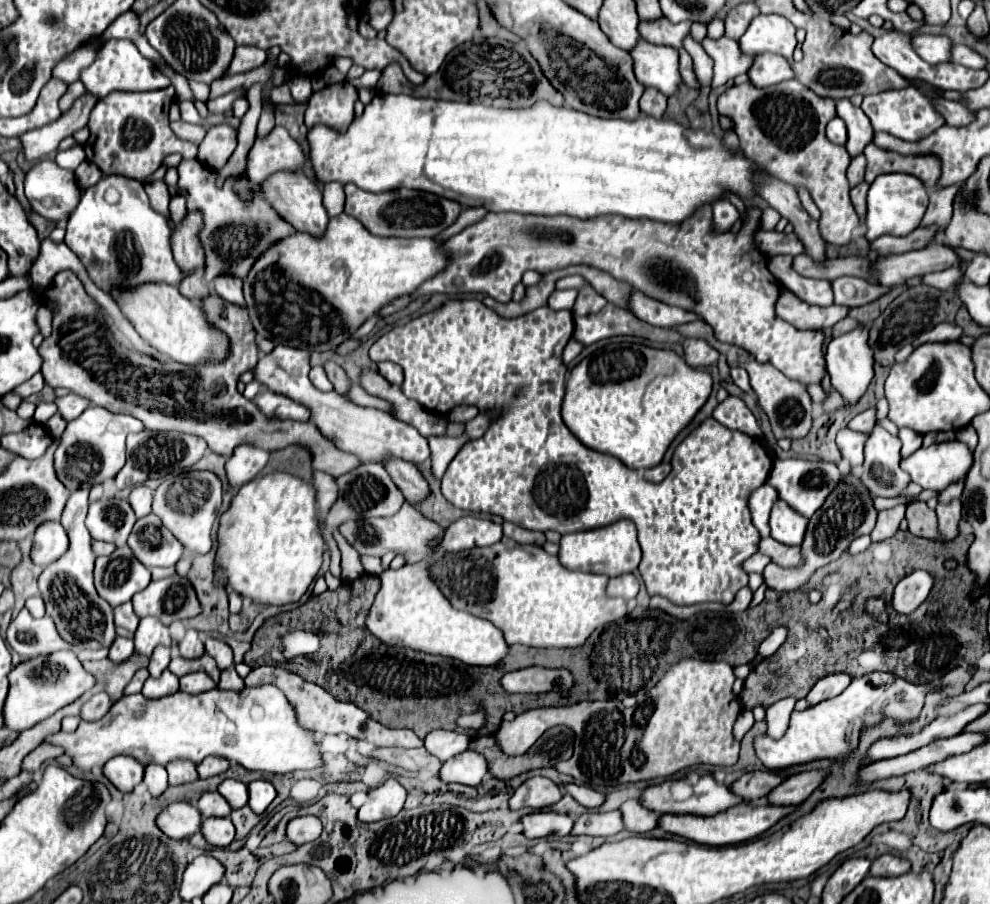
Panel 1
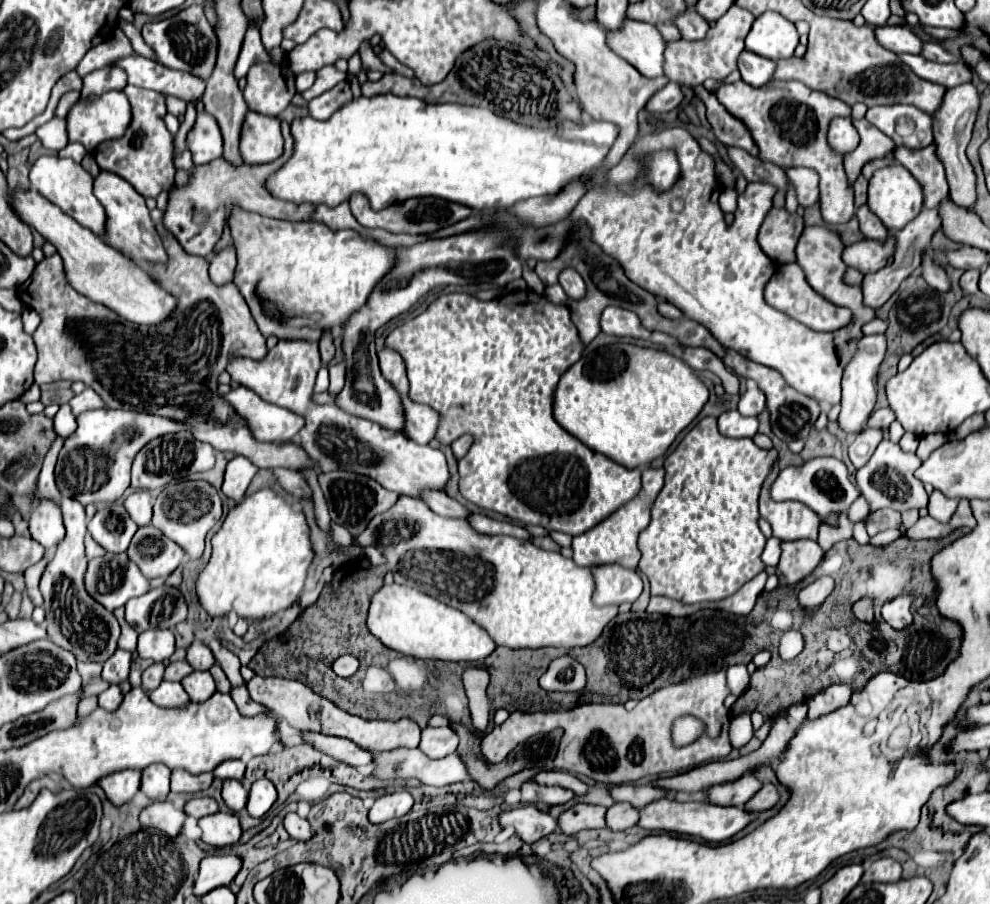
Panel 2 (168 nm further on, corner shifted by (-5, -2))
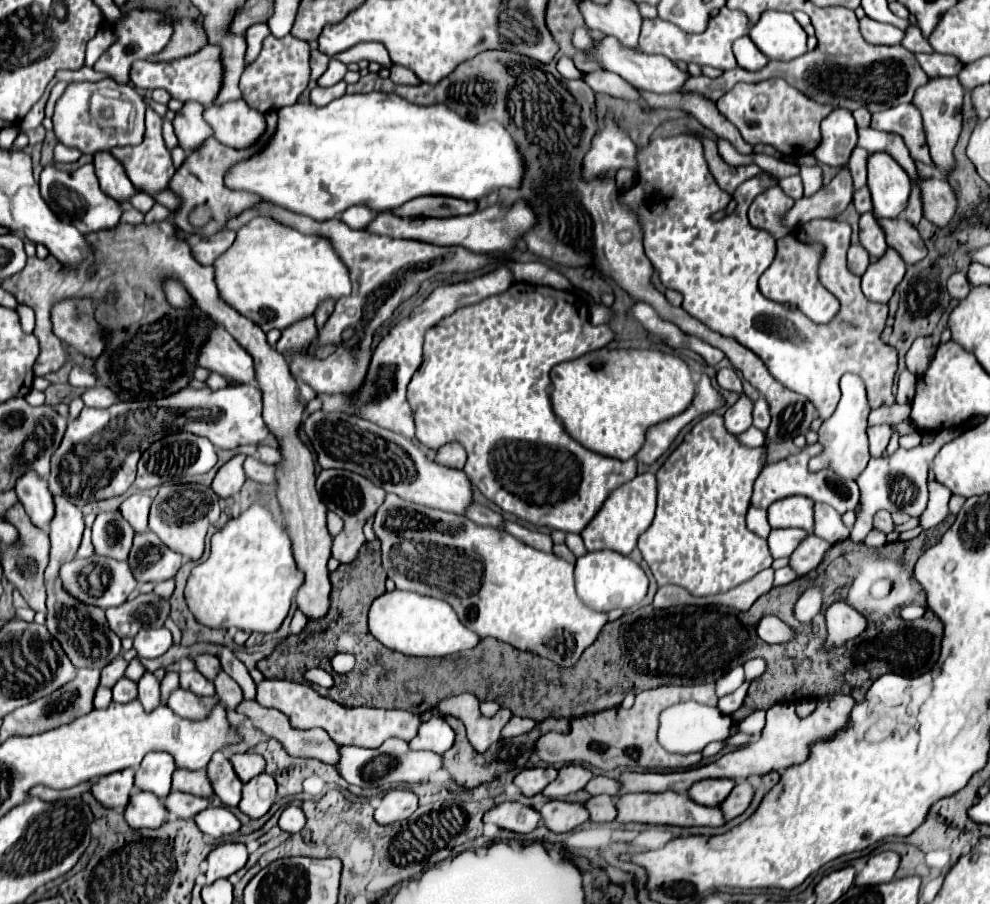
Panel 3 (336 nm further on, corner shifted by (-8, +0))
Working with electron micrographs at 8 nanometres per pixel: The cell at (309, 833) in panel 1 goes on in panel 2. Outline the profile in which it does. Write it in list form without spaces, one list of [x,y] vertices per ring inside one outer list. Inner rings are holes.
[[[297,814],[285,816],[285,828],[293,840],[311,840],[313,838],[311,824],[305,818],[299,818]]]

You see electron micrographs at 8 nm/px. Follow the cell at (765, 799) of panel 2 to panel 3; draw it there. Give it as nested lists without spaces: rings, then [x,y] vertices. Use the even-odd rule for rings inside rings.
[[[748,780],[744,782],[736,782],[734,790],[728,794],[728,798],[718,806],[722,810],[722,814],[726,816],[724,820],[732,820],[736,818],[738,814],[742,814],[748,806],[750,806],[750,800],[754,796],[754,788]]]

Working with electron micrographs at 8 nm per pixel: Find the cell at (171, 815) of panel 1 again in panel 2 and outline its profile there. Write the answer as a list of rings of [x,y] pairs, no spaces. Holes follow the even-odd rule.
[[[155,802],[147,806],[139,818],[143,826],[157,828],[169,836],[179,836],[187,814],[183,810],[177,810],[171,802]]]

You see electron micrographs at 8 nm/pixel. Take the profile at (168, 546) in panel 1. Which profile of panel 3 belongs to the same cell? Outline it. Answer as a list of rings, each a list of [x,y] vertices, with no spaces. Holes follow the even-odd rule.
[[[146,532],[134,536],[128,564],[138,582],[158,584],[176,576],[178,568],[182,566],[182,556],[170,552],[170,548],[166,548],[158,536],[154,536],[154,532]]]

